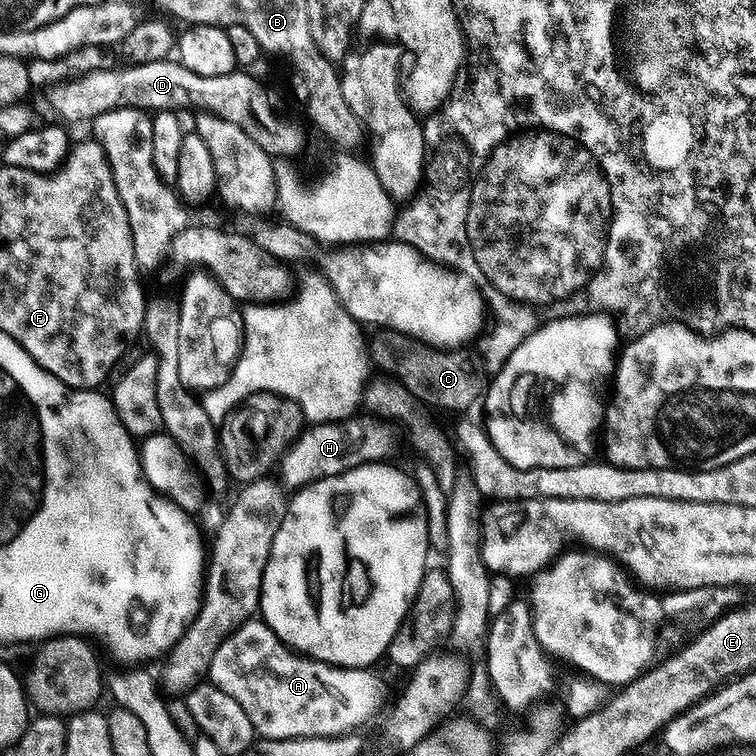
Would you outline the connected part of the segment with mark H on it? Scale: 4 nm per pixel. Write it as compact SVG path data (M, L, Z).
M357 414L334 424L312 424L305 427L278 461L279 483L285 489L299 490L322 478L330 478L334 474L356 468L359 464L385 461L388 458L386 456L396 448L396 436L391 426L391 423L383 419Z

